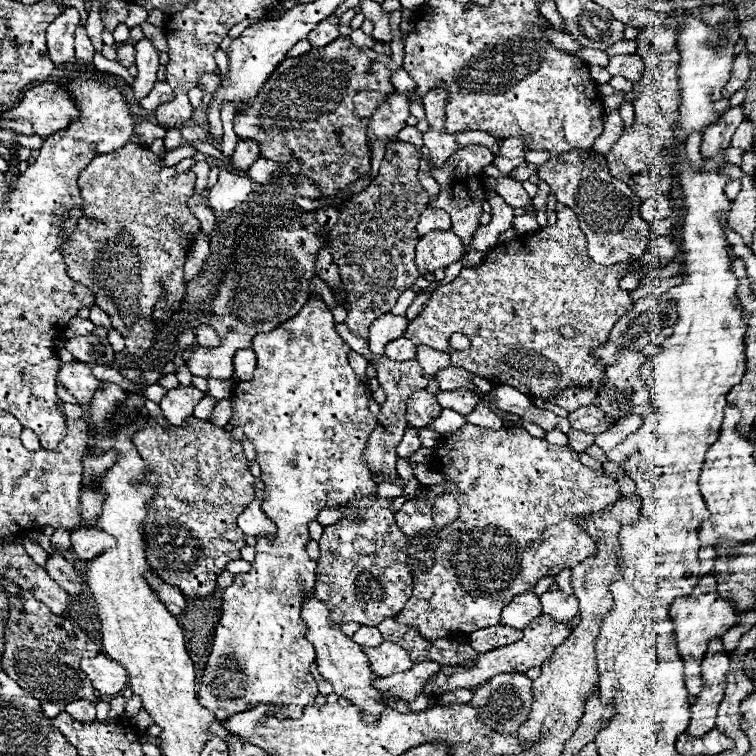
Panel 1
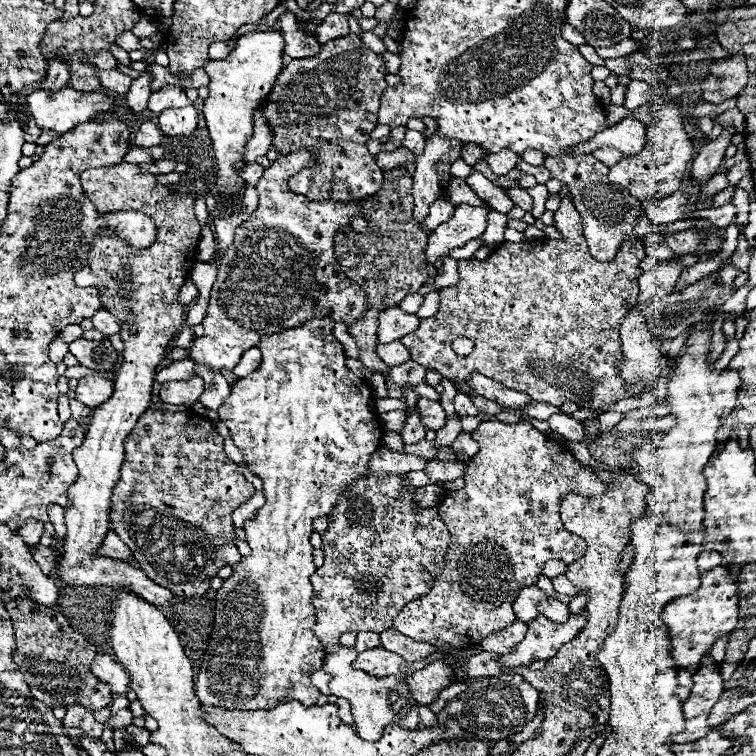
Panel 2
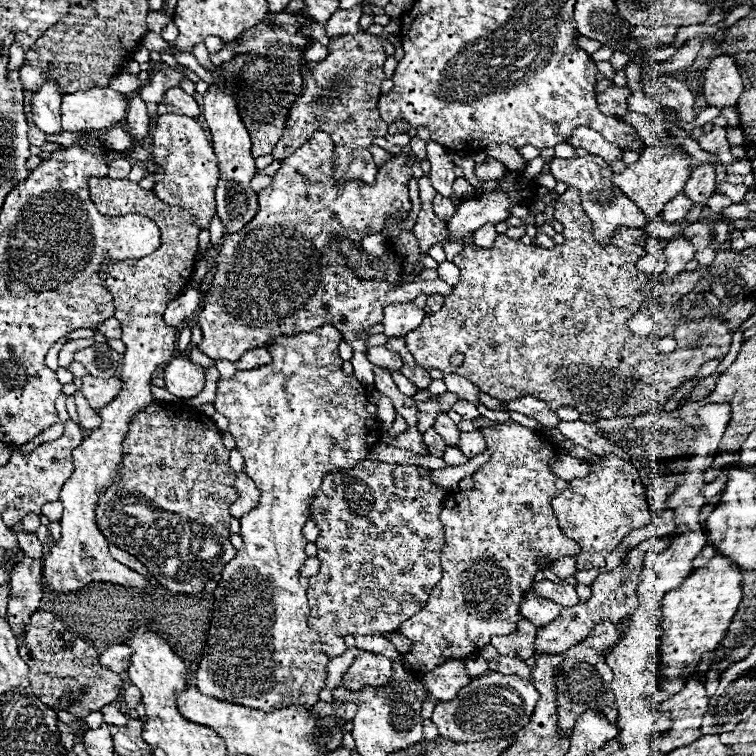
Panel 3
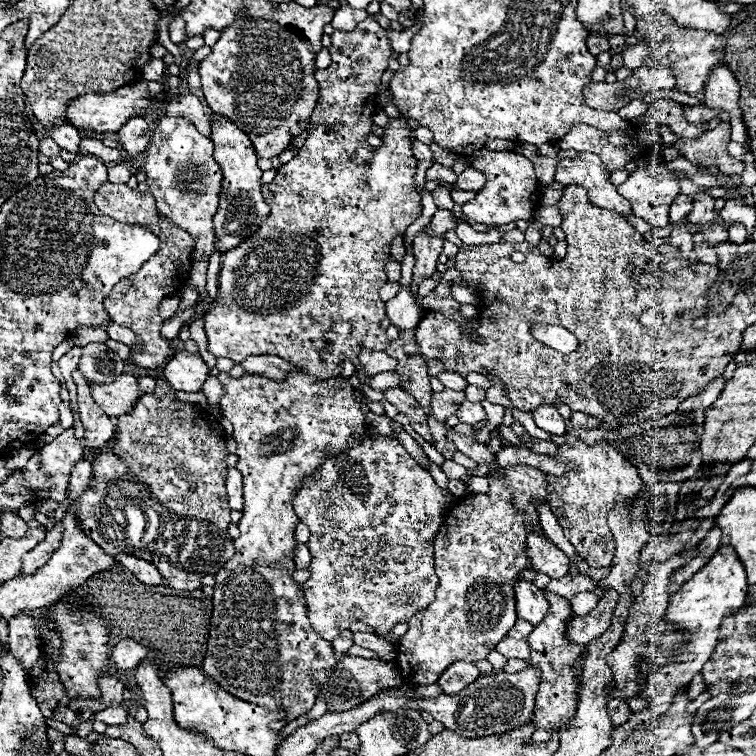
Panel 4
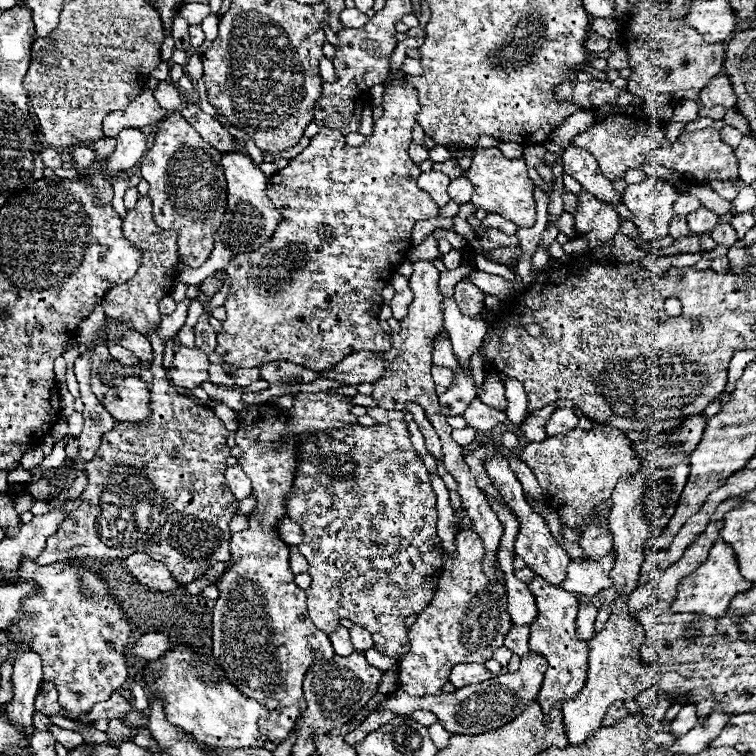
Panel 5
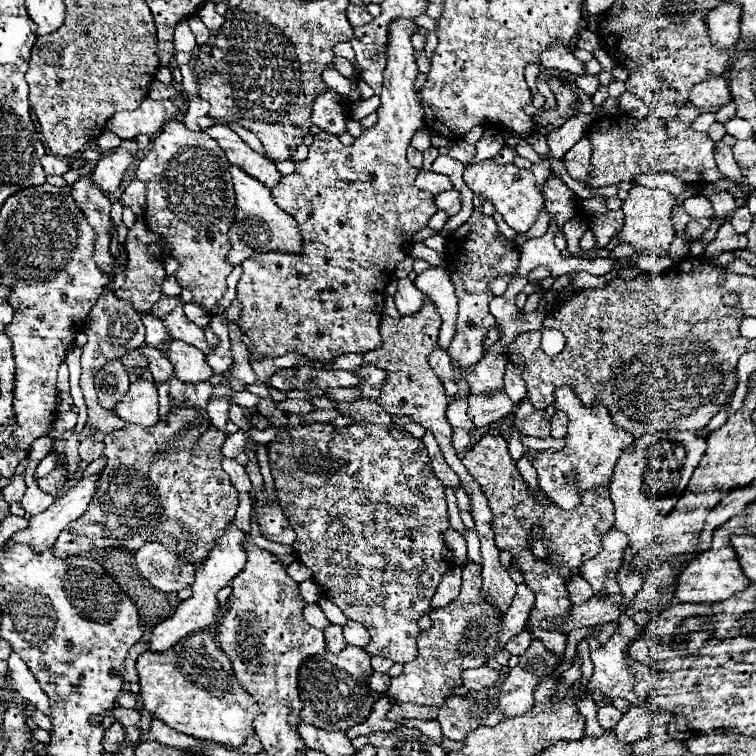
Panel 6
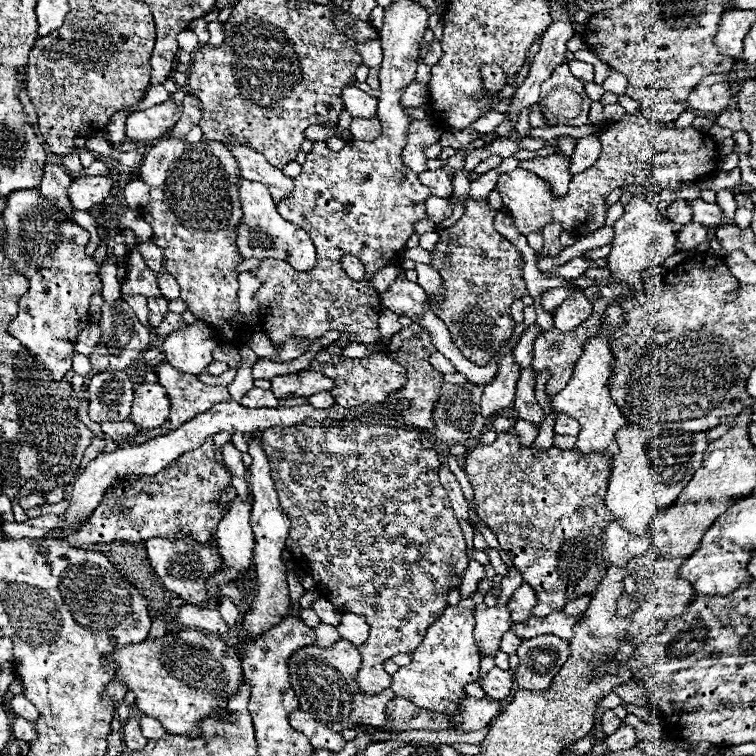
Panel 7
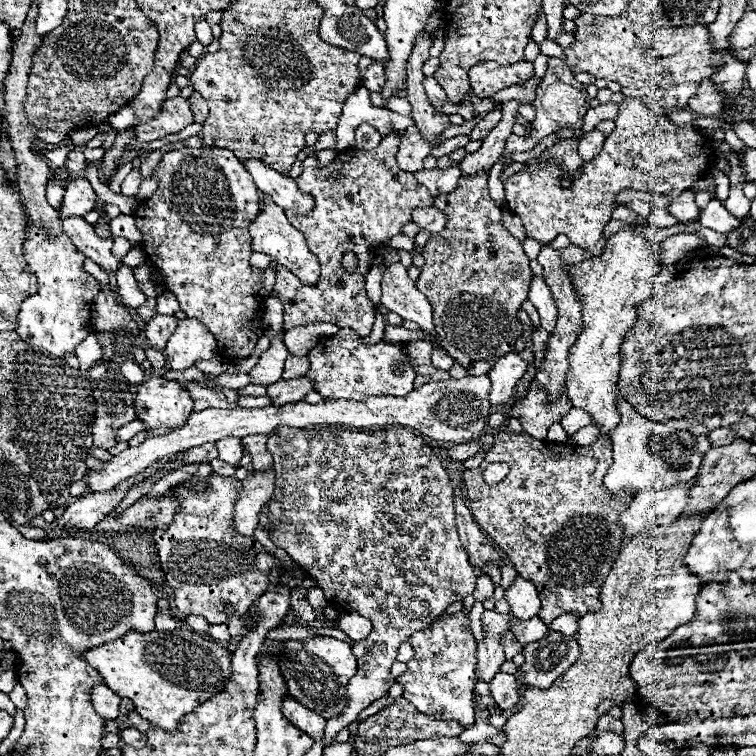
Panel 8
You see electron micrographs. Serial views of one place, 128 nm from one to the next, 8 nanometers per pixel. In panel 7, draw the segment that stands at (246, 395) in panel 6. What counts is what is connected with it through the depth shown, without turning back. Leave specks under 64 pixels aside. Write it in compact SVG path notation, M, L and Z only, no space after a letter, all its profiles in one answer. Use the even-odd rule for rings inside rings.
M162 362L158 366L158 382L168 390L170 398L172 398L172 414L170 414L168 432L176 430L186 420L190 420L198 414L204 414L214 404L230 398L228 388L202 384L196 376L174 370L168 362Z

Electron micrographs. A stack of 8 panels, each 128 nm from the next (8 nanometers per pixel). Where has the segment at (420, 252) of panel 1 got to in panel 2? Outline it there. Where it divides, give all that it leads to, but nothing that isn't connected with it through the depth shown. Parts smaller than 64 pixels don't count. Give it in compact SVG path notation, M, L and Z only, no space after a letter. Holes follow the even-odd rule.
M458 204L456 214L450 222L438 226L434 234L428 238L426 246L426 262L434 264L440 256L448 256L450 250L464 246L466 242L482 236L486 228L486 220L490 214L490 206L470 206Z

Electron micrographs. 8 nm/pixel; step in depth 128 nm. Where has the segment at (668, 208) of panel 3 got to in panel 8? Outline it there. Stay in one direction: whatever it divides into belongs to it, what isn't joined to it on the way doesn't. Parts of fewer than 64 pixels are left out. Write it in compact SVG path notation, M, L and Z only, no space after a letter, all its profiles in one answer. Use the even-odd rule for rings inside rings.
M710 200L708 206L700 212L698 222L700 222L702 226L706 226L706 228L712 228L712 230L720 232L720 234L728 234L728 232L736 230L736 228L742 224L742 220L734 218L734 216L722 206L720 200Z

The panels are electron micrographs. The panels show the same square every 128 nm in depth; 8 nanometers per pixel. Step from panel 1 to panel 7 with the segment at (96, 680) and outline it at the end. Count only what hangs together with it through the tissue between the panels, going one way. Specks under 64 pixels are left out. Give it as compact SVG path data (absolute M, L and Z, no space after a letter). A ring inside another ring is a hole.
M236 498L228 510L228 514L220 520L216 528L216 544L220 548L224 566L214 578L210 578L208 588L210 594L218 592L218 586L222 582L228 582L228 578L234 578L240 570L246 570L252 562L252 546L254 546L254 534L250 528L250 512L252 512L254 498ZM186 604L186 606L180 608L176 622L182 624L184 628L208 630L208 632L218 634L218 636L224 636L224 634L230 632L230 628L226 626L226 622L220 618L216 604L208 604L208 606L204 606L204 608Z

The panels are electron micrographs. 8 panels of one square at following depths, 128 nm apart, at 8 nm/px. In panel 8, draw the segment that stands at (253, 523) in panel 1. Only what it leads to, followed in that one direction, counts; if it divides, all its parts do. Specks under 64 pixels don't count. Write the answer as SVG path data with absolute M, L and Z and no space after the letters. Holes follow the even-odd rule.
M222 438L216 442L218 448L218 458L222 462L228 462L232 466L238 466L238 460L242 458L242 444L238 438Z

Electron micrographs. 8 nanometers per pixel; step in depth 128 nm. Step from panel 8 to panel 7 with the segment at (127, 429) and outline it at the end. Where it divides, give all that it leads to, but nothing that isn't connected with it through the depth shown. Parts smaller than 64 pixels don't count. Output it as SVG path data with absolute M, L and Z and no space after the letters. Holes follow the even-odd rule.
M122 420L122 422L102 422L102 432L112 438L112 440L126 440L130 436L138 434L138 428L134 422L130 420Z

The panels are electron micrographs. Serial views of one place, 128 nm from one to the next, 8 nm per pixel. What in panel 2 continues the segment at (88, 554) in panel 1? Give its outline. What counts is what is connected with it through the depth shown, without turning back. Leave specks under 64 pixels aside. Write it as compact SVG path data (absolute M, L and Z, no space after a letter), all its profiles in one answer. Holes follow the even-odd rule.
M116 534L106 535L106 538L100 547L100 550L98 550L98 554L119 560L127 560L126 562L133 560L131 551ZM118 544L120 544L122 548L120 548Z

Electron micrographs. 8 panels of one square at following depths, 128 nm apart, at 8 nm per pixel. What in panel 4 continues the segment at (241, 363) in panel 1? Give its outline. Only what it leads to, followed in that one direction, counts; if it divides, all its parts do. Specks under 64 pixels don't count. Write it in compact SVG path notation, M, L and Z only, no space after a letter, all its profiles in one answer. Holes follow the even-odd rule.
M262 354L262 356L254 356L254 358L246 358L246 362L242 362L244 370L248 374L258 374L258 376L266 376L270 380L278 380L282 382L286 378L286 374L290 370L294 370L294 366L278 356L270 356L270 354Z

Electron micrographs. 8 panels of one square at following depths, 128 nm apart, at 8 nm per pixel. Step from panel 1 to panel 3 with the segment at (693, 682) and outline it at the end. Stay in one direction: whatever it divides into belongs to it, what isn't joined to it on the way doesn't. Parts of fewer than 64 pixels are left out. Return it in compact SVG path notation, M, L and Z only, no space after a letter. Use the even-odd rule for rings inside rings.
M716 554L704 568L694 570L688 582L666 594L662 602L663 634L658 662L660 678L686 679L694 674L694 668L702 662L702 656L706 652L716 650L742 600L740 582L742 570L736 566L736 562L722 554Z

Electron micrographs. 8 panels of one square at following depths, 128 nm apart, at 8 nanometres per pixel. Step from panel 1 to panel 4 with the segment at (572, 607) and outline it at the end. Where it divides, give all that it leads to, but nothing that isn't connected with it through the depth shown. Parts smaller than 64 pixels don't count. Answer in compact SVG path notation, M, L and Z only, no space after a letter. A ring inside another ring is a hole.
M518 580L514 584L514 594L516 594L516 614L518 614L518 618L526 620L534 626L538 622L542 622L542 618L546 616L546 610L550 608L546 598L544 598L544 590L534 586L532 582Z

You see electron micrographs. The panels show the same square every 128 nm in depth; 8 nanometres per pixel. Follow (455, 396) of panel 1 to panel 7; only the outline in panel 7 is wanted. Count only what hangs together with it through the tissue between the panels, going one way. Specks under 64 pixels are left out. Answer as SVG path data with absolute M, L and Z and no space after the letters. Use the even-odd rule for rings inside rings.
M508 352L506 356L500 358L498 374L494 376L494 380L490 380L484 386L484 394L482 394L482 400L480 400L482 416L490 418L496 412L512 406L518 376L520 376L520 366L514 362L512 352Z

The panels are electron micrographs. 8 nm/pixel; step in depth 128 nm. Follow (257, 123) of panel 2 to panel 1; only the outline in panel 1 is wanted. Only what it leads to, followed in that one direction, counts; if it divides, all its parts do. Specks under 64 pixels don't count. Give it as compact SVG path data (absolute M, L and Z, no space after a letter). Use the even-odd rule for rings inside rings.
M238 140L238 146L232 154L232 162L234 162L234 168L240 170L240 172L246 172L260 156L260 148L258 148L258 142L254 140Z

